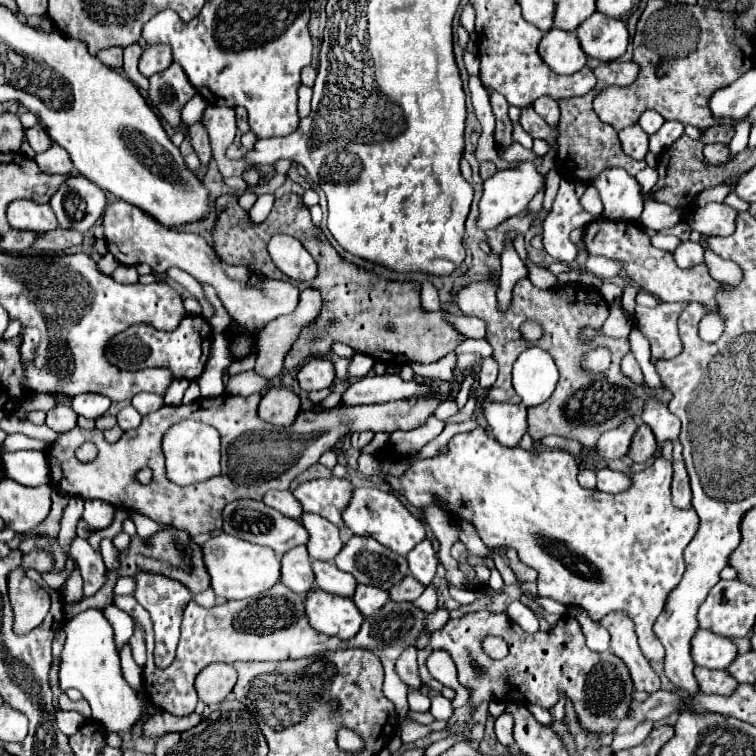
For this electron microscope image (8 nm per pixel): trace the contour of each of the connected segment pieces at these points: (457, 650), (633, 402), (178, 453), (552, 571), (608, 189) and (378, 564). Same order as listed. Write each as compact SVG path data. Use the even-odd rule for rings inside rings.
M477 611L467 613L459 619L451 619L447 627L433 631L431 643L423 651L419 651L419 677L425 685L437 689L445 699L453 701L455 691L441 685L427 671L425 661L433 651L447 651L451 655L457 667L459 683L471 689L473 705L479 705L481 701L519 701L525 705L537 703L545 709L551 709L557 703L557 693L565 693L573 701L581 729L595 735L597 739L613 733L619 721L627 717L627 711L631 711L635 689L627 665L613 651L591 651L585 645L585 637L575 617L563 615L557 627L549 633L537 631L533 635L527 635L505 613ZM487 635L499 635L507 641L509 655L503 661L495 661L483 651L481 643ZM471 659L477 661L475 669L471 669Z
M485 279L485 281L475 281L467 285L465 289L459 291L457 295L457 307L465 315L475 315L479 319L485 319L487 323L487 341L493 345L493 357L499 363L499 377L495 385L487 391L487 399L495 403L519 403L519 395L515 393L511 385L511 369L515 359L519 357L521 351L525 351L529 345L521 343L521 333L519 325L525 319L535 319L543 325L543 337L535 345L551 353L555 359L555 365L559 367L559 383L555 393L537 407L527 407L527 421L529 421L529 435L535 441L541 441L547 435L563 435L569 439L577 439L583 447L593 447L597 439L617 427L625 417L639 417L643 409L643 401L647 395L657 397L663 403L671 401L671 391L669 389L659 389L653 391L647 385L637 387L631 381L627 381L619 369L621 357L629 351L629 341L627 339L611 339L605 335L597 335L591 341L581 339L581 331L591 327L591 329L601 329L609 315L609 307L605 299L599 295L599 291L585 287L585 285L567 285L563 289L537 289L529 279L519 279L517 285L513 287L513 303L507 313L497 311L497 299L495 299L497 283ZM595 345L605 345L613 353L611 367L605 375L587 375L579 367L579 357Z
M183 420L165 433L161 447L165 455L167 479L177 485L199 483L219 473L219 433L209 425L194 420Z
M483 427L475 429L475 431L469 431L469 433L457 433L455 437L451 437L449 445L447 445L447 453L441 453L437 457L429 457L429 459L417 459L413 461L405 473L401 477L393 477L391 473L385 473L381 469L383 463L399 463L403 461L405 457L399 455L397 451L393 449L385 449L383 453L379 455L369 455L369 453L361 453L359 457L359 473L363 477L377 477L377 479L383 479L395 493L403 495L411 505L415 505L419 509L419 519L423 523L427 523L425 519L425 513L423 513L423 507L429 507L429 505L435 505L439 509L445 509L451 517L461 517L463 521L469 521L481 541L487 545L487 549L493 549L493 547L511 547L519 553L519 559L533 567L537 573L539 573L539 579L537 579L537 585L539 585L539 595L541 597L551 597L555 601L561 601L565 603L567 607L583 607L585 611L589 611L589 615L593 619L601 619L603 615L607 615L609 611L625 611L633 623L635 623L635 631L637 631L637 637L639 637L639 647L643 651L643 655L649 659L649 661L662 661L665 657L665 649L659 641L657 635L653 633L653 623L655 619L659 617L659 613L663 611L663 605L665 605L665 599L669 595L671 589L677 587L677 583L681 581L683 577L683 571L685 571L685 559L683 559L683 551L687 547L687 543L691 543L691 539L695 537L695 531L699 529L699 517L695 515L693 509L677 509L673 503L671 503L671 477L673 477L673 467L671 467L671 461L665 459L663 455L657 455L655 461L641 473L637 475L631 475L633 479L633 485L623 491L623 493L617 493L617 495L611 495L611 493L601 493L601 491L591 491L591 489L583 489L579 483L577 483L577 474L579 472L579 465L567 451L541 451L537 455L531 455L527 451L523 451L521 447L517 449L509 449L509 447L503 447L497 443L497 439L487 433Z
M613 167L603 169L591 185L599 191L603 201L603 213L615 221L637 221L643 211L645 197L639 183L627 171Z
M351 535L343 549L335 557L335 565L351 573L357 583L375 585L381 589L389 589L399 583L407 573L407 559L383 547L371 537Z

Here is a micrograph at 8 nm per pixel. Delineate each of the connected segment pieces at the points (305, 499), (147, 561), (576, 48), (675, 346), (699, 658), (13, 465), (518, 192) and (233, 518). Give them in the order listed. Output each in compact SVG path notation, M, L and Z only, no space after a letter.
M331 477L331 479L313 479L301 483L293 491L293 495L301 503L303 511L317 513L335 523L339 529L343 529L345 527L343 511L347 509L353 491L355 485L349 479Z
M175 527L163 529L157 535L149 537L147 541L143 541L135 535L131 539L131 547L125 553L121 553L119 559L121 559L121 569L117 575L121 575L121 577L135 577L139 571L151 571L153 575L167 575L169 579L183 583L193 595L197 595L209 587L209 575L203 565L201 547L191 543L191 537L185 531L179 531Z
M557 27L549 29L543 35L539 43L539 55L555 73L561 73L561 75L577 73L587 61L587 55L579 45L577 35Z
M627 285L623 291L623 309L637 321L639 329L651 343L651 355L655 359L675 357L681 351L681 341L677 333L677 317L685 309L685 303L659 303L657 307L641 307L635 303L637 287Z
M699 629L691 643L691 657L699 667L727 669L729 663L737 657L737 647L727 637Z
M13 451L3 455L5 475L27 487L51 485L49 461L41 451Z
M521 161L515 169L501 169L497 171L491 179L485 181L483 185L483 197L479 201L479 227L481 229L493 229L505 219L519 215L521 211L527 209L529 201L545 187L545 175L537 171L537 163L533 161Z
M239 499L239 501L233 501L225 507L225 511L223 511L223 531L239 537L243 541L271 547L279 557L283 553L287 553L289 549L297 547L297 545L305 545L307 537L309 537L305 527L299 521L283 517L279 511L263 505L261 501L253 501L253 499Z

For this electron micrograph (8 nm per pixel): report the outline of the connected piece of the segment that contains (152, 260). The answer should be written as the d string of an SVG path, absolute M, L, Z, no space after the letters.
M113 201L111 205L107 205L103 213L103 231L105 231L109 253L123 265L147 263L153 269L153 273L159 273L159 275L165 273L169 267L179 267L189 275L193 275L197 281L203 281L215 287L231 319L237 325L245 327L249 333L257 333L269 321L281 315L289 315L297 309L297 303L299 303L297 285L263 277L255 287L247 289L245 287L247 273L249 273L247 267L231 267L223 263L203 237L193 233L177 233L173 229L161 227L159 223L155 223L155 219L151 219L135 205L129 205L125 201Z

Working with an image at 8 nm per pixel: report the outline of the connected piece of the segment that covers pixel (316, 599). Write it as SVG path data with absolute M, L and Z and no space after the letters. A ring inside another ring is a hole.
M313 587L303 599L305 615L315 631L335 635L339 639L351 639L361 627L361 613L349 597L329 595Z

